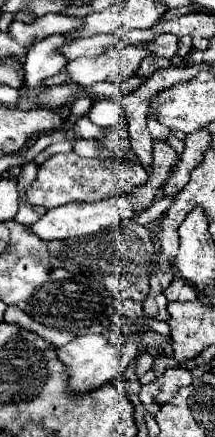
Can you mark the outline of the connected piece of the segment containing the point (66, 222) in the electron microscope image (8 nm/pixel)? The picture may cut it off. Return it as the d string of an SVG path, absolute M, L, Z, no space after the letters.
M112 197L112 199L94 201L94 203L68 203L68 205L46 211L46 215L30 227L30 233L34 233L36 237L40 237L44 241L84 237L84 235L94 235L102 229L108 229L122 219L130 219L132 215L134 215L134 211L128 205L128 199L124 199L124 197Z

